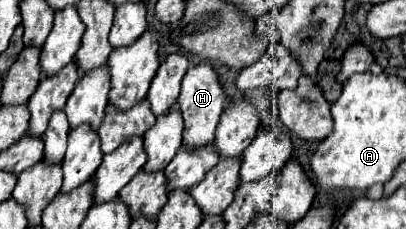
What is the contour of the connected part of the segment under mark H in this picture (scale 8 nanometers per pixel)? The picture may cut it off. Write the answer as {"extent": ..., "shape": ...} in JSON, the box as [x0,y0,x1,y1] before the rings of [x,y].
{"extent":[179,63,227,147],"shape":[[[199,63],[199,65],[193,65],[191,69],[187,69],[187,75],[183,77],[183,85],[181,85],[181,95],[179,95],[181,113],[185,119],[185,129],[183,129],[185,145],[199,147],[199,145],[213,143],[215,129],[219,125],[219,117],[225,109],[225,101],[227,101],[227,93],[223,89],[223,85],[219,83],[219,75],[211,63]]]}

